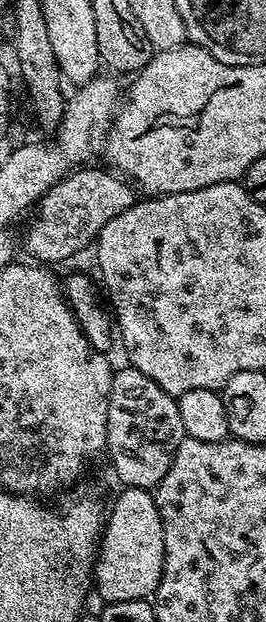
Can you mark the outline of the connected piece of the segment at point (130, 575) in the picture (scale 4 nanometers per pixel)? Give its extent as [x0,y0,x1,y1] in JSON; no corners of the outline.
[93,487,165,603]

